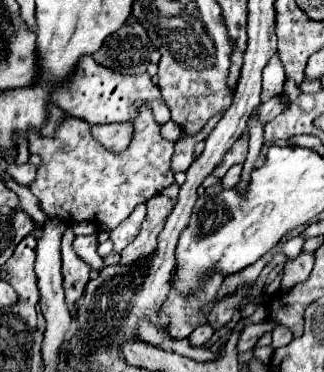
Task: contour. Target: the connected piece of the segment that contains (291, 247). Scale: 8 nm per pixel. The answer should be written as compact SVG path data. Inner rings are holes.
M297 236L297 238L289 240L289 242L285 242L281 250L283 250L287 256L291 256L291 258L293 258L293 256L297 256L297 254L299 254L299 250L301 250L303 242L305 242L305 236Z

